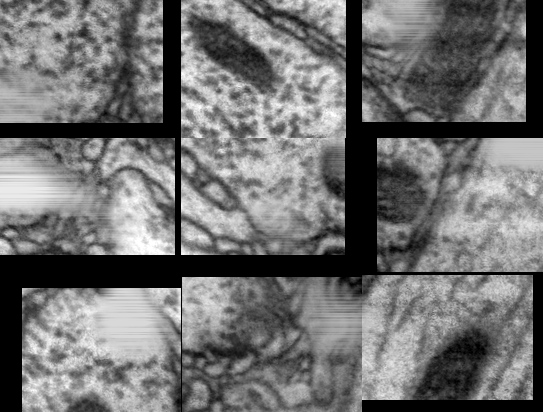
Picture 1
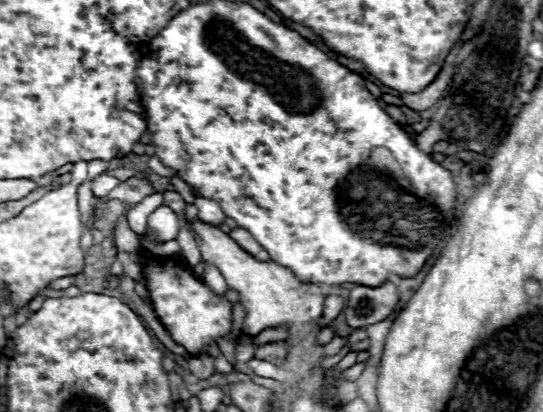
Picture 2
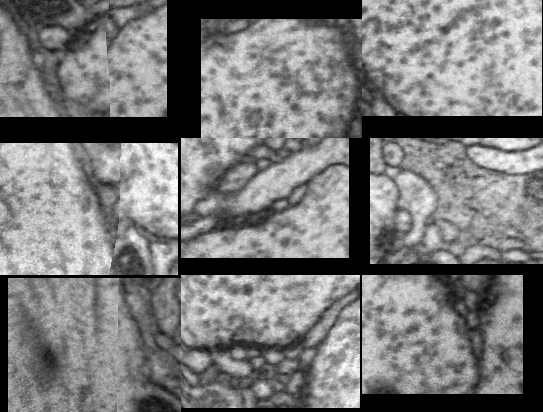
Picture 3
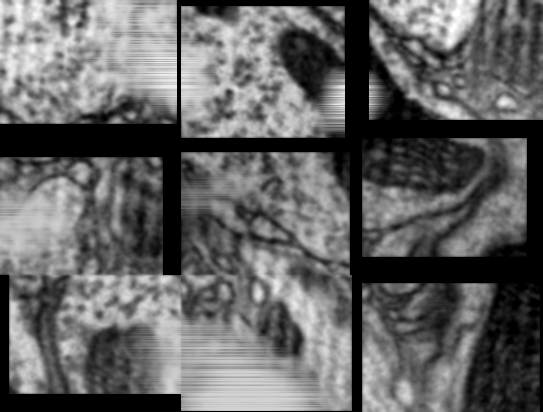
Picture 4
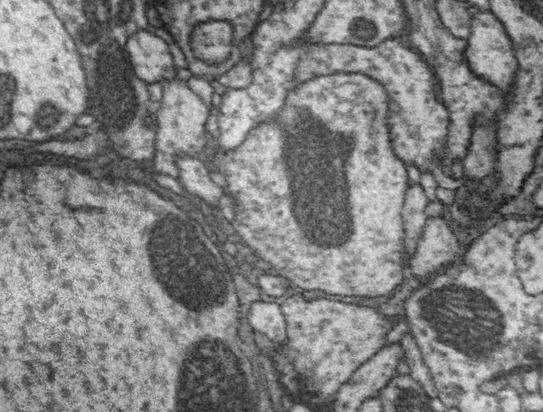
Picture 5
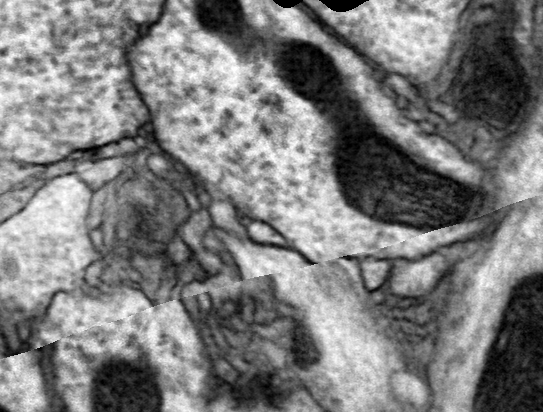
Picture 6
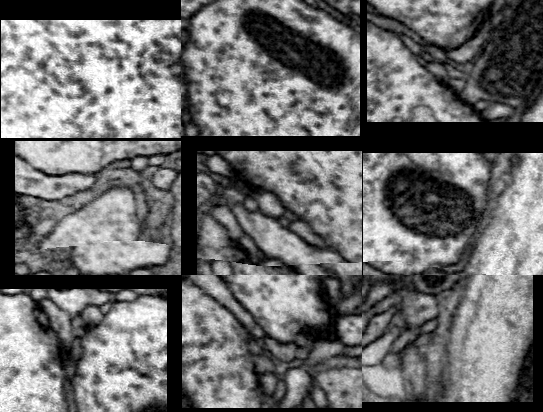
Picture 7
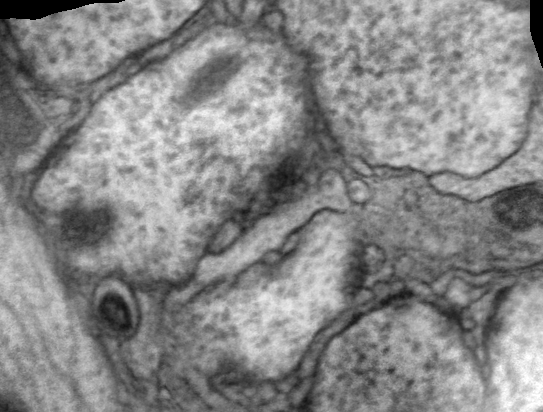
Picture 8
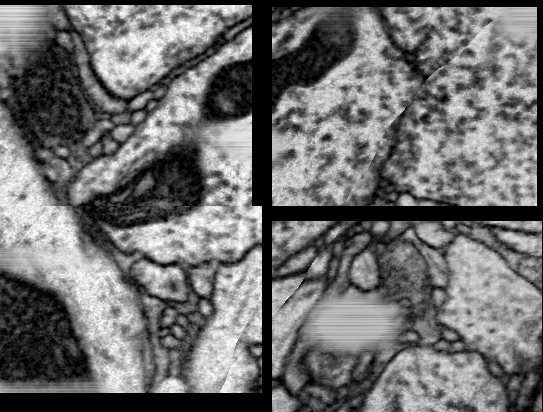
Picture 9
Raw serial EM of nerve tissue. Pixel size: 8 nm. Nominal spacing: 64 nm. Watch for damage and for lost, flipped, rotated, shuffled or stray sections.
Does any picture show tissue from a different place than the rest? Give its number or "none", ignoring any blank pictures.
5

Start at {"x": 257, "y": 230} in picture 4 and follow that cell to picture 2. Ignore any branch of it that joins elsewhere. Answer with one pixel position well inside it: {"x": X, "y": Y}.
{"x": 246, "y": 241}

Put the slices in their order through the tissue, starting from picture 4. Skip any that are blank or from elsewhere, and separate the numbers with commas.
4, 6, 9, 2, 7, 1, 8, 3

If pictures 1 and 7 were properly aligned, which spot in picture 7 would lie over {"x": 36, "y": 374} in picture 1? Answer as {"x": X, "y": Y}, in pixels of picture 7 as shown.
{"x": 100, "y": 389}

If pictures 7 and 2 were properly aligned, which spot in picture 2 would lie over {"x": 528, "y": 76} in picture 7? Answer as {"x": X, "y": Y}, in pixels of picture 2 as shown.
{"x": 485, "y": 118}

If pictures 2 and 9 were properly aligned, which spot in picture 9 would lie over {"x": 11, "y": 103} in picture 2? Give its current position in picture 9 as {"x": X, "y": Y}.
{"x": 515, "y": 148}

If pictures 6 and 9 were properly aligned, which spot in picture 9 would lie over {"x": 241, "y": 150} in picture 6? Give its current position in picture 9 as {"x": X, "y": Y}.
{"x": 313, "y": 174}

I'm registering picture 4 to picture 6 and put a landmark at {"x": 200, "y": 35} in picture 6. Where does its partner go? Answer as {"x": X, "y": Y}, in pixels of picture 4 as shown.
{"x": 196, "y": 21}

